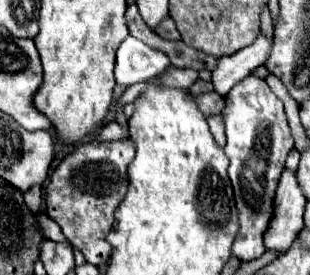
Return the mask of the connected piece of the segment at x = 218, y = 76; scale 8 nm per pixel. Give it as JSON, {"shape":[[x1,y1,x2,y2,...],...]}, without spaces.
{"shape":[[260,32,260,36,244,50,236,52,232,56,220,58,220,66,216,66,216,70,212,72,214,90,218,94,226,96,234,84,238,84,240,80,250,76,256,68,264,66,264,62,268,60,272,42,274,40,270,36]]}

